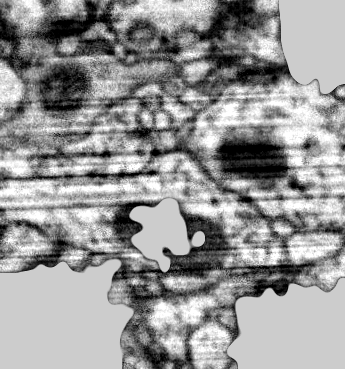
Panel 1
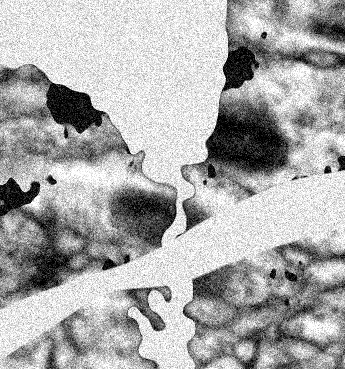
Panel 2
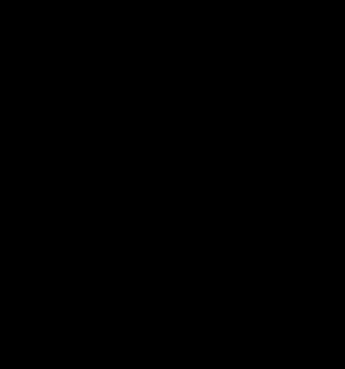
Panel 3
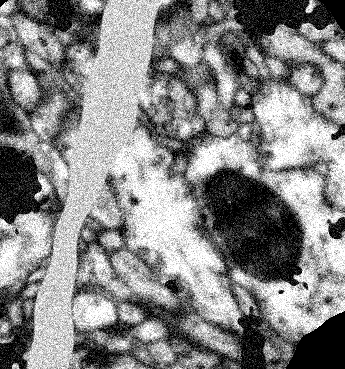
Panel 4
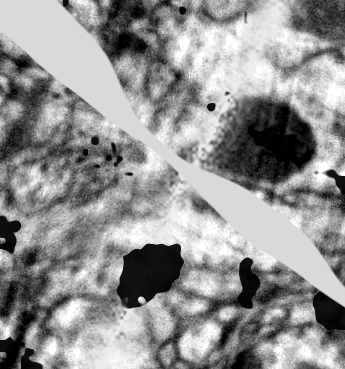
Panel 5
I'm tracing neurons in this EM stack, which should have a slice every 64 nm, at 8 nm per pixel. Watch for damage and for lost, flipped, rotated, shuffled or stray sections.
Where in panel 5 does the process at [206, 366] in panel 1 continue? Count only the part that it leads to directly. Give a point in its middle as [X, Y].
[205, 336]

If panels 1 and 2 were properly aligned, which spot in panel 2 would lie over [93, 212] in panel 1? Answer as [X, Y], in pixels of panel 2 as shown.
[86, 196]

